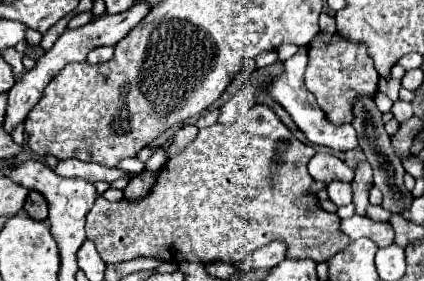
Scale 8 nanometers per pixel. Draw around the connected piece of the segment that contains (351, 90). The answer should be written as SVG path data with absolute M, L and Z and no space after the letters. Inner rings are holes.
M318 33L308 45L308 65L304 81L310 93L314 93L326 119L332 123L350 123L352 107L360 97L370 97L378 91L378 71L374 69L366 45L352 43L340 33Z

